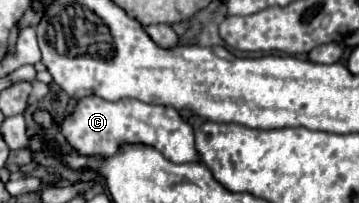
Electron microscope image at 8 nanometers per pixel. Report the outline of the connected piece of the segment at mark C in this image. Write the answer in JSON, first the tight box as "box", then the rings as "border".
{"box":[62,96,198,162],"border":[[[98,96],[82,98],[76,110],[62,124],[62,134],[68,140],[68,144],[76,148],[80,154],[112,156],[120,144],[138,142],[160,150],[172,162],[198,160],[192,126],[180,116],[180,112],[172,106],[146,104],[136,98],[122,98],[116,102],[108,102]]]}

